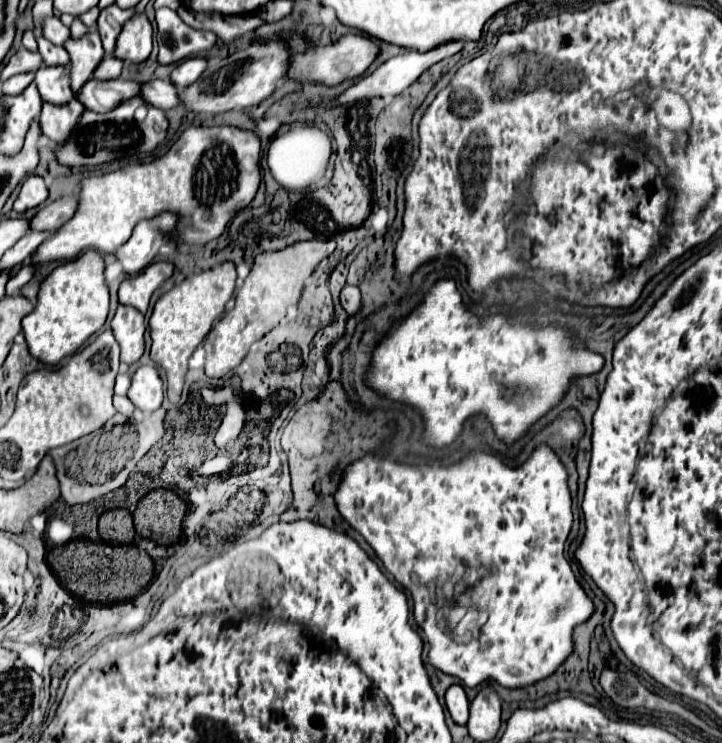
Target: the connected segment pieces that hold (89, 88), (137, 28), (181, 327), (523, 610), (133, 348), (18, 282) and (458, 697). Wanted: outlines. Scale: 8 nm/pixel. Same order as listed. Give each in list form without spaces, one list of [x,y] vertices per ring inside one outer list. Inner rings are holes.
[[[90,78],[76,94],[76,100],[80,100],[92,112],[108,112],[114,106],[118,106],[118,102],[134,96],[138,96],[136,82],[122,78],[114,78],[114,80]]]
[[[146,14],[132,16],[116,42],[114,56],[126,62],[144,62],[152,52],[152,24]]]
[[[224,262],[208,272],[200,272],[184,278],[184,282],[176,284],[170,292],[160,296],[150,316],[150,336],[152,336],[152,360],[160,370],[166,372],[166,390],[170,402],[178,402],[184,386],[184,376],[188,370],[188,358],[196,350],[196,346],[210,332],[214,320],[224,312],[226,302],[234,294],[236,270],[232,262]]]
[[[548,444],[536,446],[524,466],[516,468],[482,450],[468,450],[462,460],[450,466],[402,464],[392,454],[368,452],[342,470],[334,500],[342,518],[364,536],[384,568],[412,592],[416,622],[428,638],[430,664],[462,680],[468,688],[490,680],[514,690],[552,676],[574,652],[576,626],[584,624],[596,610],[564,558],[564,542],[572,528],[572,496],[566,466]],[[450,610],[462,612],[458,618],[462,630],[458,630],[456,618],[450,620]]]
[[[118,304],[110,328],[116,342],[122,348],[120,360],[126,364],[134,364],[144,352],[144,330],[146,330],[144,316],[132,306]]]
[[[34,262],[22,266],[22,268],[20,268],[12,278],[10,278],[10,282],[8,282],[8,286],[6,286],[6,292],[8,292],[8,294],[18,292],[18,290],[20,290],[20,288],[22,288],[30,278],[32,278],[34,270],[36,270],[36,264],[34,264]]]
[[[450,686],[446,692],[446,708],[456,724],[464,726],[468,722],[468,706],[470,704],[462,686]]]

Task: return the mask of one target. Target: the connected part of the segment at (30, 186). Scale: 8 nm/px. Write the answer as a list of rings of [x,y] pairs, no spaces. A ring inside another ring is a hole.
[[[30,174],[24,180],[22,188],[20,188],[20,194],[18,194],[16,202],[14,202],[14,210],[16,212],[26,212],[30,208],[40,206],[46,198],[48,198],[48,188],[46,188],[44,180],[40,176],[36,176],[36,174]]]

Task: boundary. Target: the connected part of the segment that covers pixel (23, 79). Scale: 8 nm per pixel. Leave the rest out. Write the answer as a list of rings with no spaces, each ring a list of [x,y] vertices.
[[[24,72],[24,74],[12,76],[4,82],[4,94],[20,94],[32,80],[34,80],[34,72]]]

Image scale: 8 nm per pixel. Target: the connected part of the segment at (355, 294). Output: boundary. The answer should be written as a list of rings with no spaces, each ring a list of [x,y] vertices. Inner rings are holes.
[[[344,286],[342,294],[340,294],[340,304],[346,310],[348,316],[356,316],[362,308],[362,298],[360,298],[360,290],[356,286]]]

